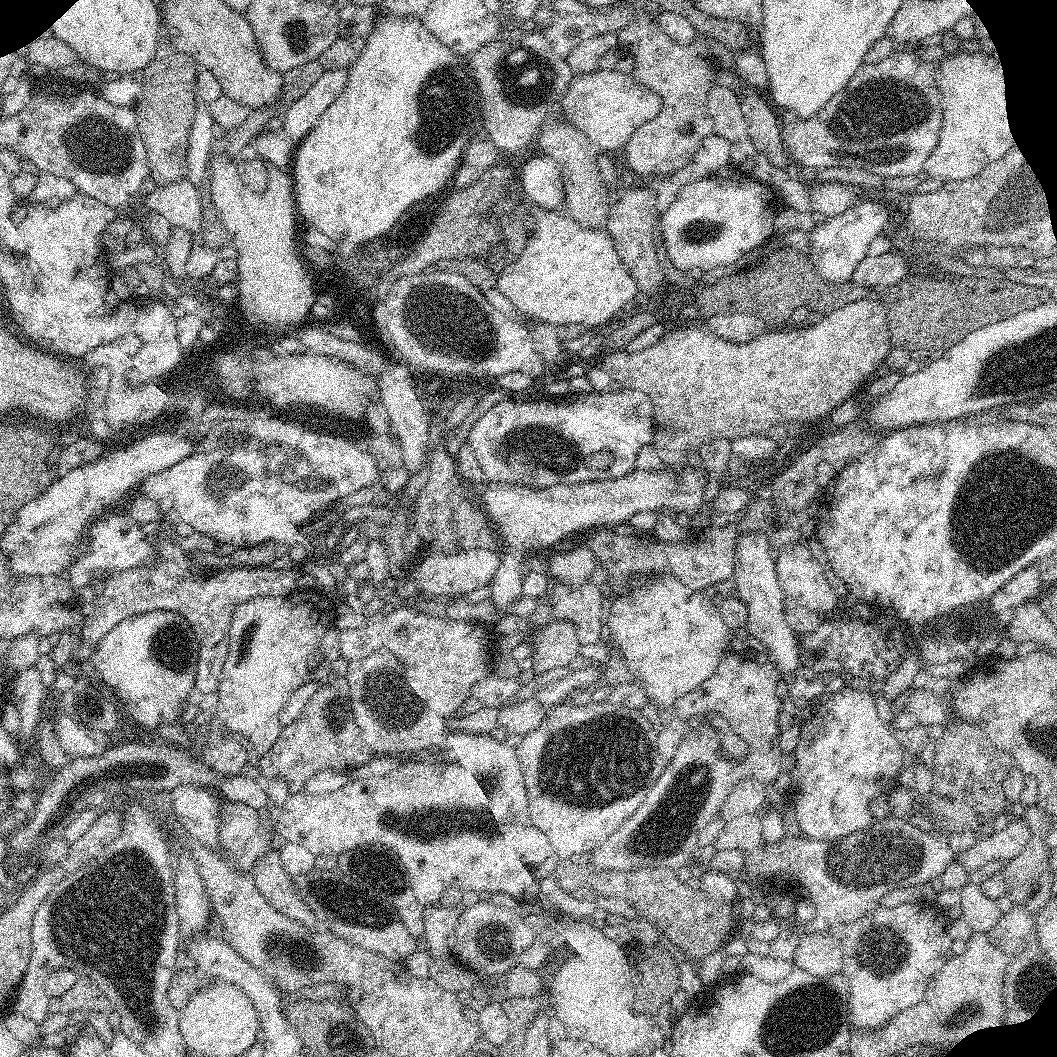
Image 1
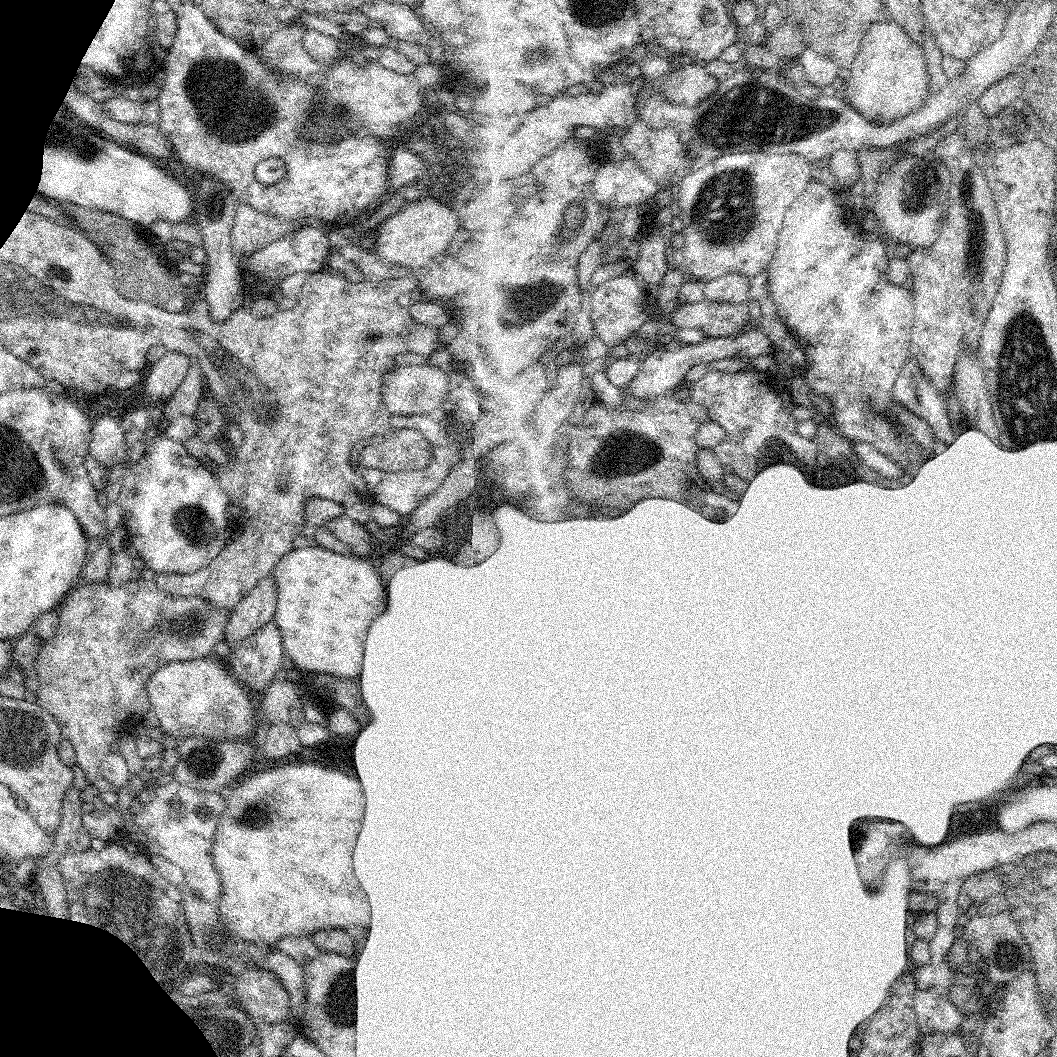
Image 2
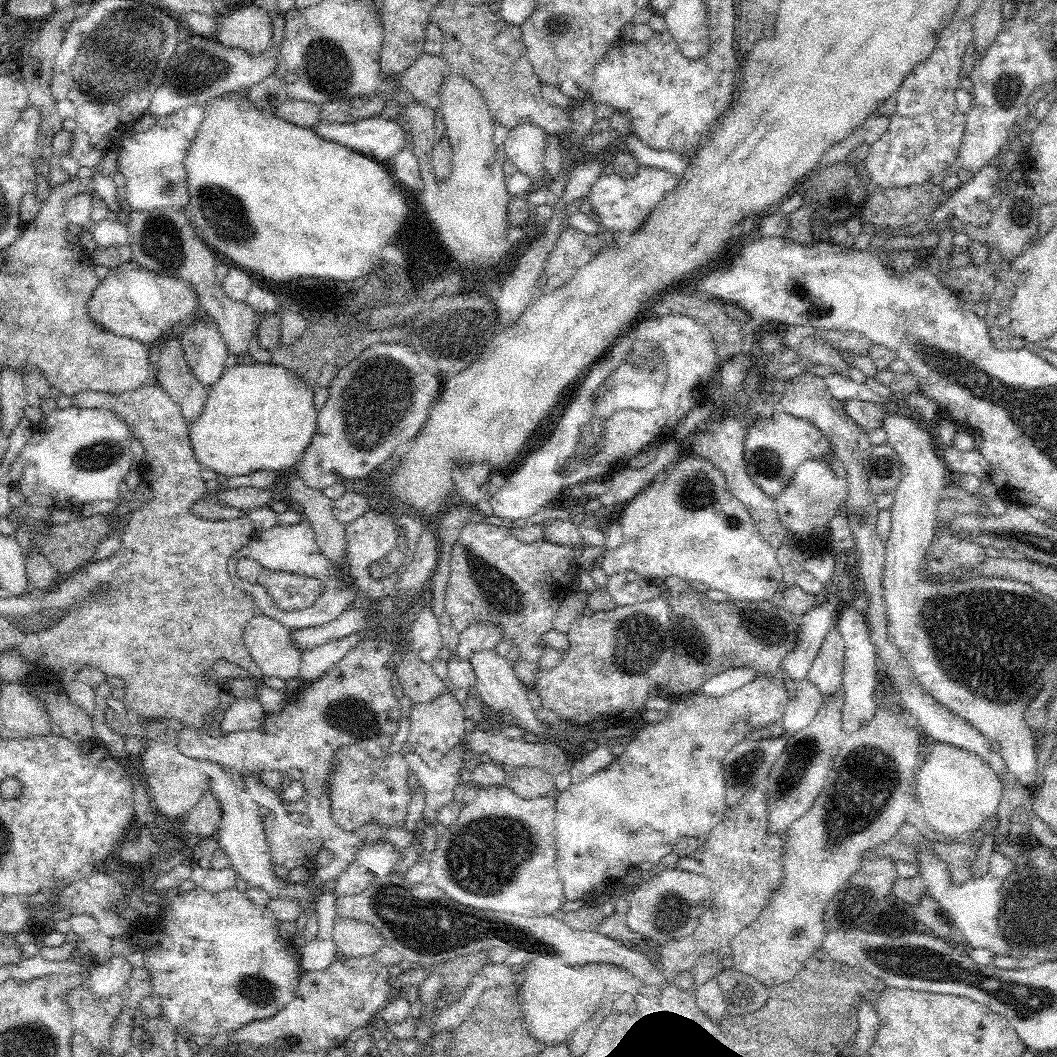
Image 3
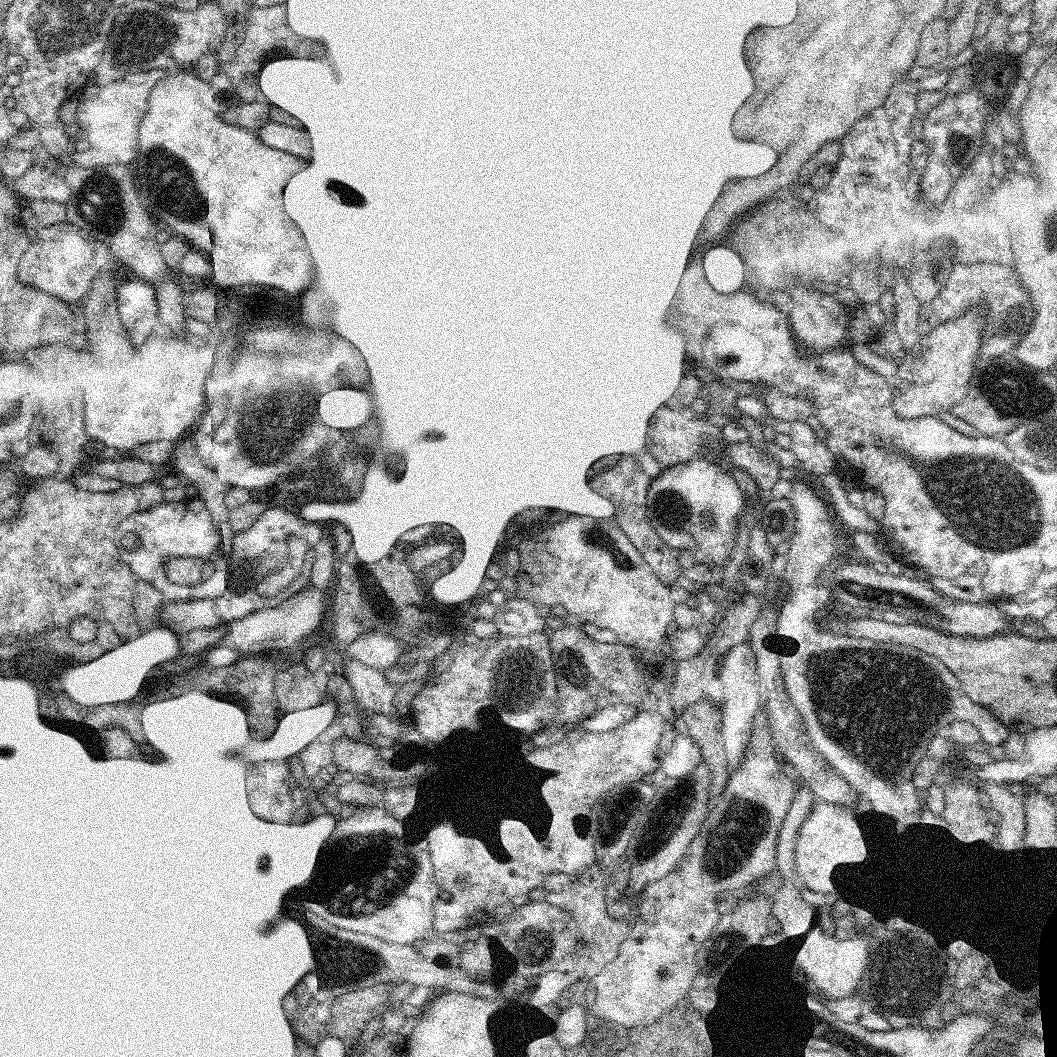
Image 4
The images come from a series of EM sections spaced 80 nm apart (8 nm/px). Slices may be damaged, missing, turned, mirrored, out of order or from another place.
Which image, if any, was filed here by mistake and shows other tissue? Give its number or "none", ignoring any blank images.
none

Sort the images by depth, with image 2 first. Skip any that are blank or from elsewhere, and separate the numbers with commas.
2, 3, 4, 1

